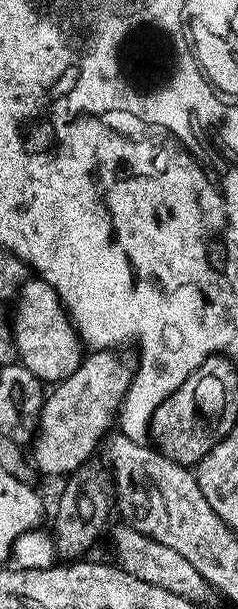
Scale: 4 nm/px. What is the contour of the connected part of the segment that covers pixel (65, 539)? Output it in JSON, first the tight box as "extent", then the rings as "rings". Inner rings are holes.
{"extent":[50,465,114,560],"rings":[[[82,465],[74,473],[67,475],[65,482],[68,483],[56,502],[56,515],[52,518],[50,533],[57,555],[64,560],[83,559],[87,555],[84,553],[95,544],[96,537],[103,532],[108,517],[114,514],[112,475],[103,465],[92,465]]]}

